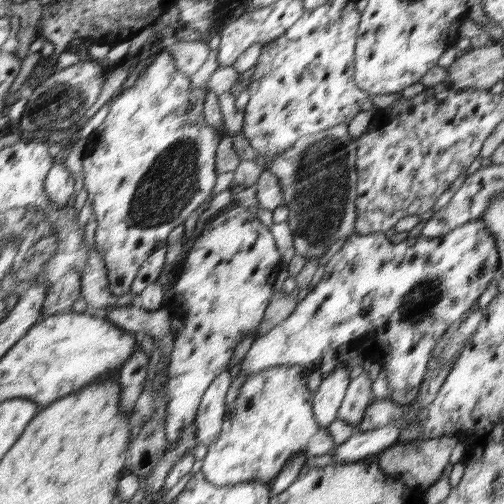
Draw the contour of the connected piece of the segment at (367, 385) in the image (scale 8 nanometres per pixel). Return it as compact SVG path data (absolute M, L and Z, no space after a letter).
M365 371L356 378L351 379L340 408L338 409L337 418L346 420L355 429L358 428L360 422L362 422L364 412L369 407L369 400L372 396L372 383L368 377L368 373Z

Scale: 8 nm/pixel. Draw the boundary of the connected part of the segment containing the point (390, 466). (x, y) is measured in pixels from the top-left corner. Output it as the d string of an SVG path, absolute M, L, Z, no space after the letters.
M443 434L432 440L406 442L406 444L398 444L396 441L382 451L380 456L373 458L378 461L378 465L386 474L398 475L406 486L420 493L429 488L434 488L436 483L440 481L442 472L444 472L444 468L446 468L446 464L450 460L453 448L458 442L461 442L461 438L453 434Z

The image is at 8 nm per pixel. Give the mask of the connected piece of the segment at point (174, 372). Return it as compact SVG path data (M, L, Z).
M235 200L227 205L227 212L222 210L211 224L207 224L209 232L204 232L196 238L188 255L181 257L181 269L178 281L174 287L174 295L170 300L170 306L177 305L180 310L186 310L183 330L176 336L176 346L170 355L168 364L168 385L166 394L168 403L166 407L165 435L166 446L190 427L196 416L196 410L202 396L205 396L208 384L212 383L222 371L227 370L226 364L232 356L232 350L236 344L248 334L258 334L258 324L262 320L262 314L268 306L272 284L276 281L280 272L278 260L280 254L274 246L274 238L267 228L257 218L256 214L238 206Z

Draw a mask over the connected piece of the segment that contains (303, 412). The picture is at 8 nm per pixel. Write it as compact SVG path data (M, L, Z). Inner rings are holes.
M300 364L274 366L252 374L240 387L236 400L226 407L218 438L207 446L201 471L205 480L218 487L240 483L268 483L284 470L286 462L298 453L306 453L313 461L326 460L335 447L334 439L327 428L320 427L314 420L314 393L306 384L308 376Z

